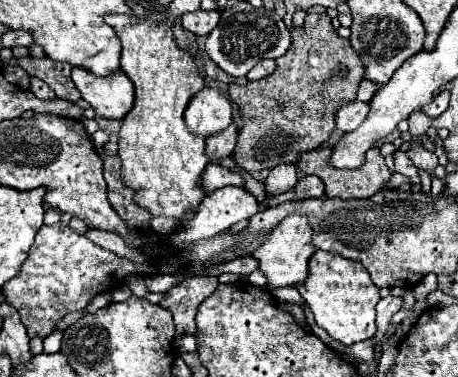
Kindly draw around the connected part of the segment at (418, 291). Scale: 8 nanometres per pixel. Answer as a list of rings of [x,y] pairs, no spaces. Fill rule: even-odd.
[[[431,272],[431,274],[427,274],[415,288],[413,288],[413,292],[415,292],[415,296],[417,296],[417,304],[415,304],[415,314],[419,316],[423,310],[425,310],[425,296],[429,294],[429,292],[433,292],[437,288],[437,276]]]

